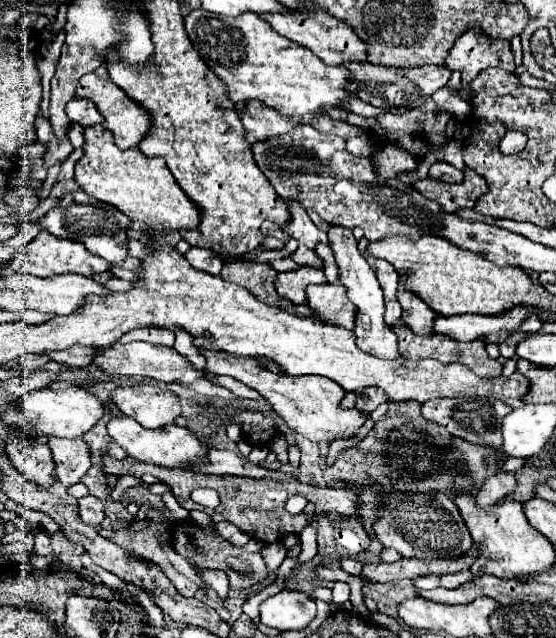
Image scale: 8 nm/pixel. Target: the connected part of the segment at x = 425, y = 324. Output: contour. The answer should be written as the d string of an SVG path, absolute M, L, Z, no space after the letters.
M401 275L401 285L397 291L397 299L403 307L403 321L407 327L411 327L411 331L419 337L433 337L433 323L435 323L435 311L431 311L431 307L427 307L427 303L423 303L423 299L419 299L417 295L411 295L409 291L403 289L403 275Z

